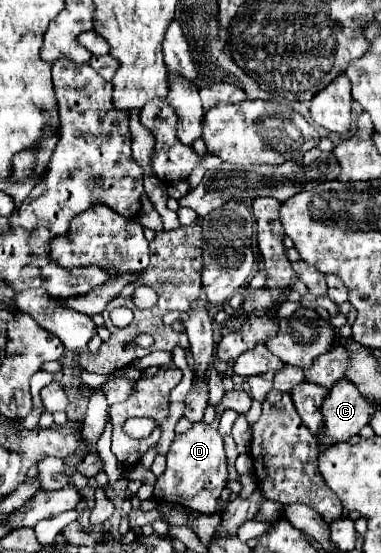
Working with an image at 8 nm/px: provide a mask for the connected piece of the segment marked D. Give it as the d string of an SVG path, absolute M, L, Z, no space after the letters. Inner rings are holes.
M217 421L211 425L195 423L185 435L177 435L169 453L167 469L155 483L155 499L175 507L189 507L201 513L217 511L217 497L227 481L227 459L223 449L223 439L217 433Z

